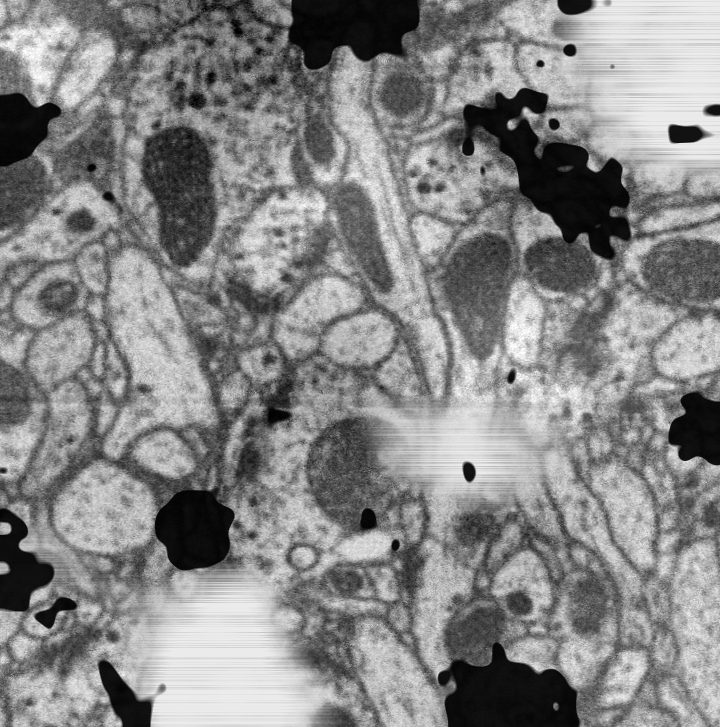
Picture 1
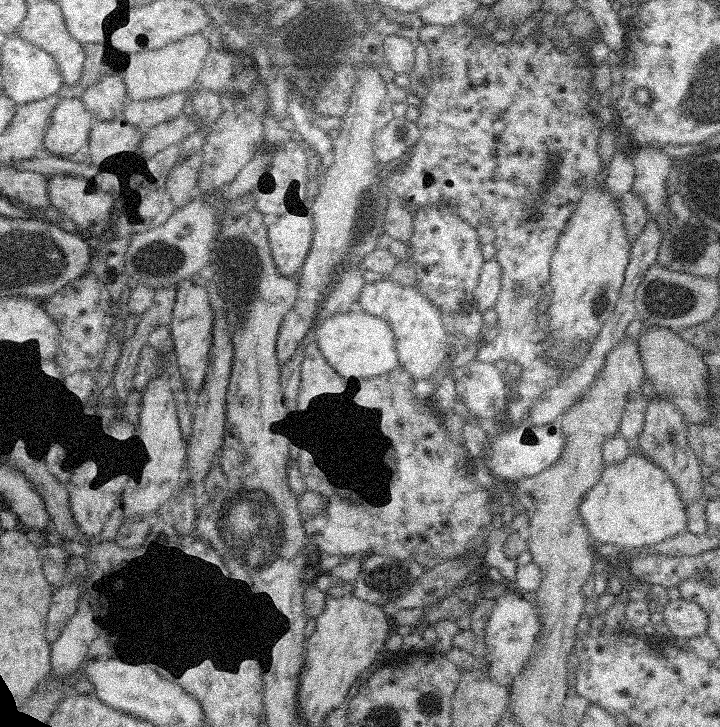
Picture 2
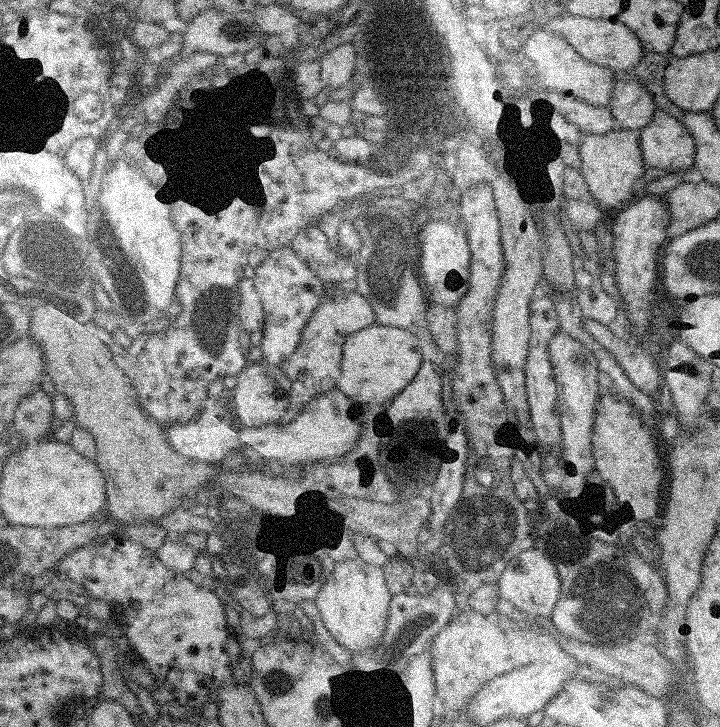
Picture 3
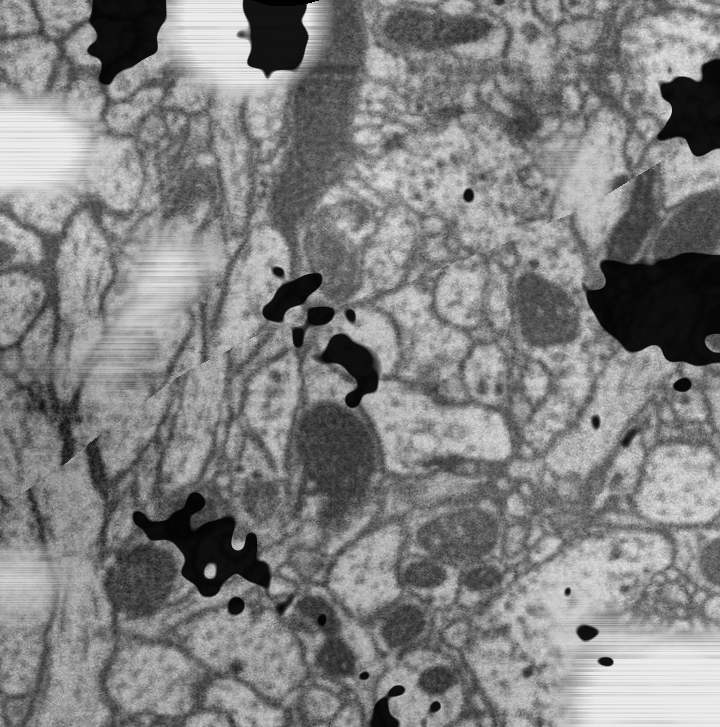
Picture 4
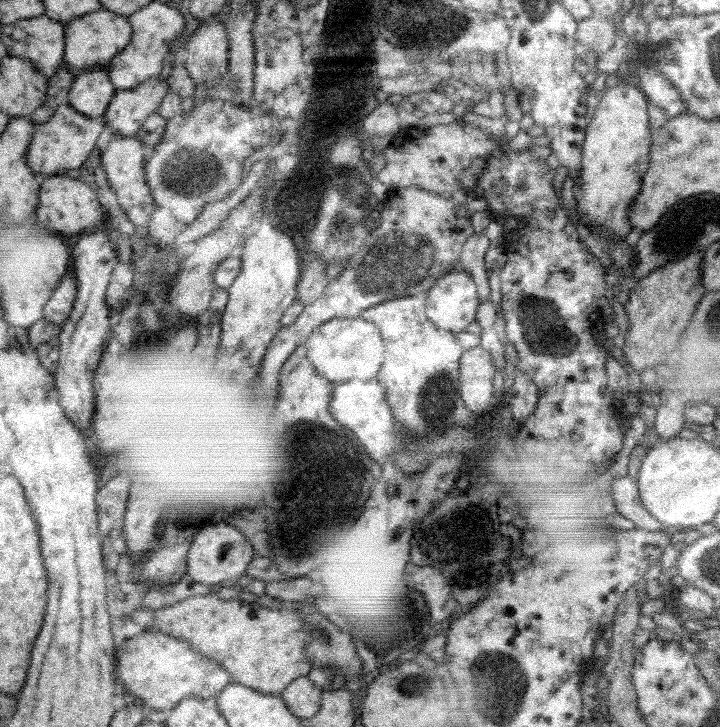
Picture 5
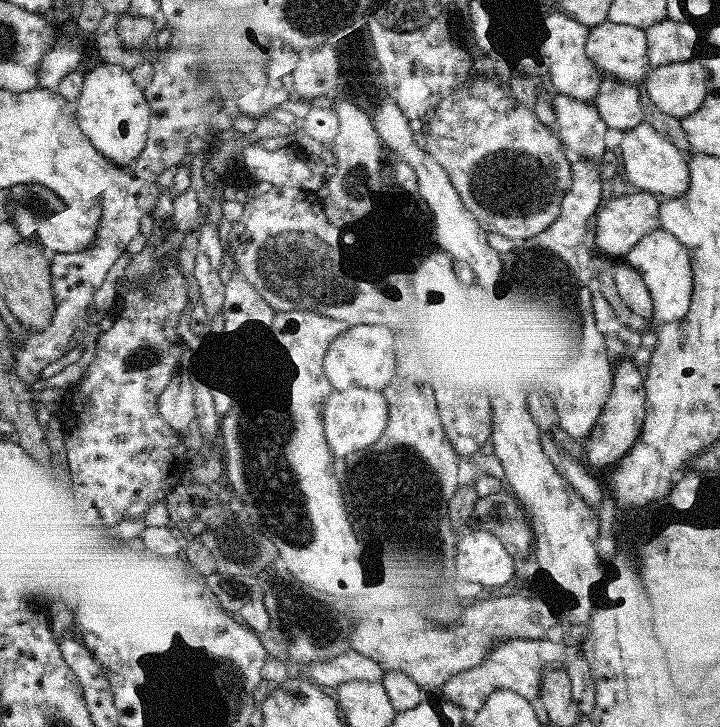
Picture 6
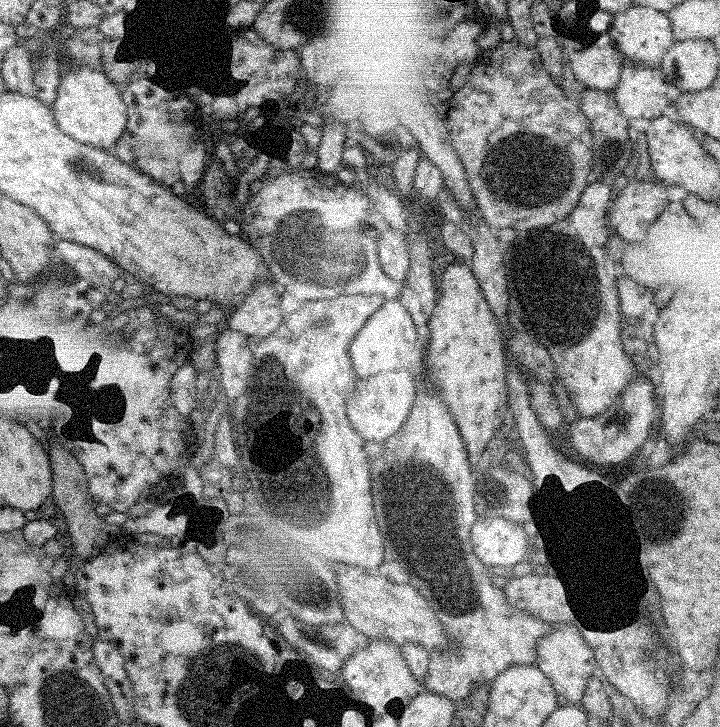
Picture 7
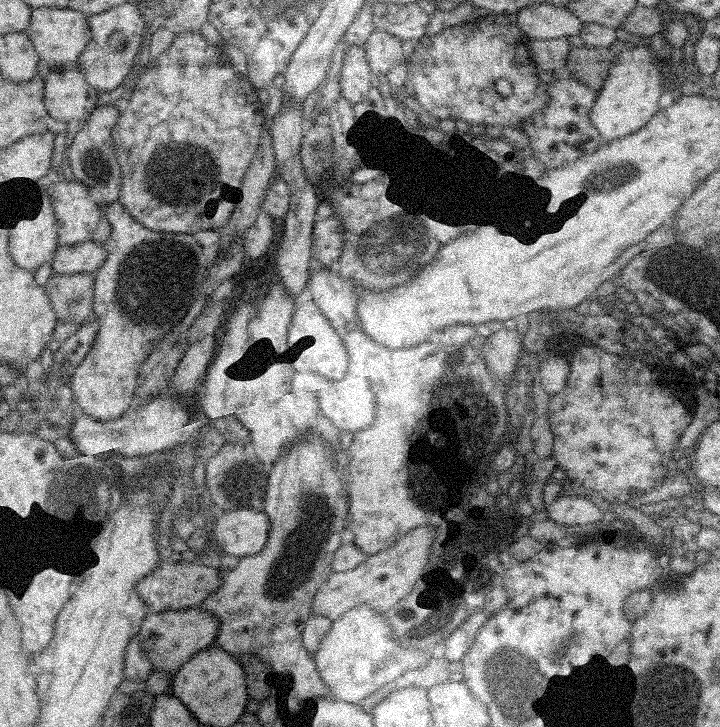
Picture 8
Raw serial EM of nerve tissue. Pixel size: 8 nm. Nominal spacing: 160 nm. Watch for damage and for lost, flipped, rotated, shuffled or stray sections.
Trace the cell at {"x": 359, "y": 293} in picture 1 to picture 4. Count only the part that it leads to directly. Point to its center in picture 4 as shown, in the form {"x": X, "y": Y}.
{"x": 433, "y": 351}

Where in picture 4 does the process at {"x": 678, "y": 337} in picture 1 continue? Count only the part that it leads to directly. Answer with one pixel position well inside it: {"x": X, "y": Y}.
{"x": 5, "y": 306}

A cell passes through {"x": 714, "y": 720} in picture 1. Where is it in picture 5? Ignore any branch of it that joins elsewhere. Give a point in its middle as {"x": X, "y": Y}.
{"x": 0, "y": 582}

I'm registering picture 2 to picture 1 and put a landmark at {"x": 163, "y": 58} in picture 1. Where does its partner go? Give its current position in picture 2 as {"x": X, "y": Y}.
{"x": 556, "y": 58}

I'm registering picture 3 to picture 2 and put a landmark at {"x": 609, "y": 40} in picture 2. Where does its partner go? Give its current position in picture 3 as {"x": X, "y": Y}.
{"x": 125, "y": 51}

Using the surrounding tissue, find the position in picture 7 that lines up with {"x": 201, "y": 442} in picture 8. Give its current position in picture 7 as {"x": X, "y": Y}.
{"x": 530, "y": 446}

